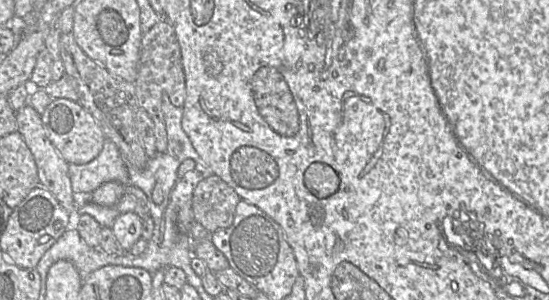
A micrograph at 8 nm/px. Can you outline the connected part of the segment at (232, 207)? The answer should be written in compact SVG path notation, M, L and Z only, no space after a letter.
M215 174L198 183L193 192L192 209L195 223L213 233L229 227L241 198Z

